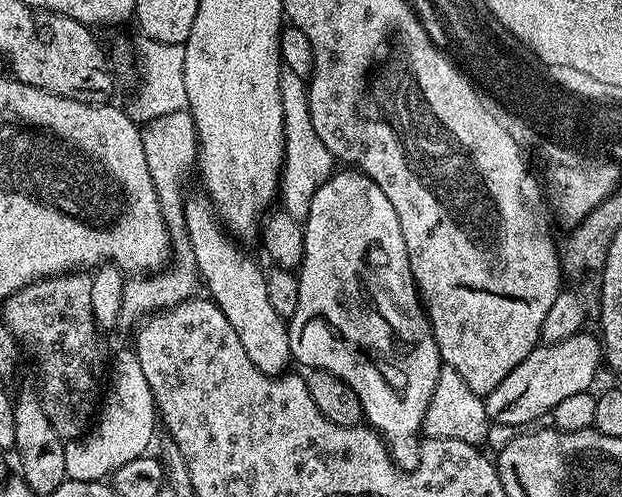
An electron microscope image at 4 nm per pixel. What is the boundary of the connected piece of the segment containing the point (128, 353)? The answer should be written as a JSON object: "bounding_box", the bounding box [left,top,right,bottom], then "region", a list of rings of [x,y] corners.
{"bounding_box":[64,347,156,481],"region":[[[126,347],[113,354],[112,368],[108,373],[108,388],[96,414],[92,428],[77,439],[65,442],[64,471],[71,481],[102,481],[109,478],[124,463],[143,456],[154,437],[156,406],[152,387],[144,379],[144,367],[140,367],[138,354]]]}

